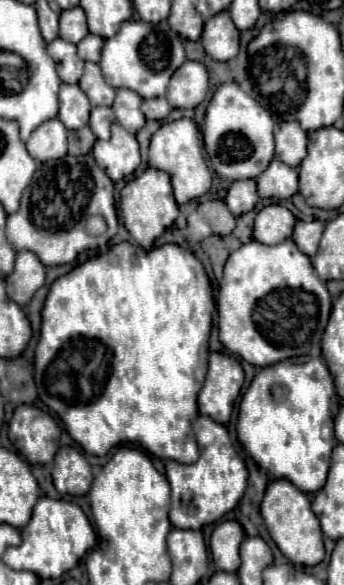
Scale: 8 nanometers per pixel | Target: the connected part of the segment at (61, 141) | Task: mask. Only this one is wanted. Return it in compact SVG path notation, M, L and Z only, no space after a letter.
M52 118L32 132L26 146L36 162L58 160L68 150L68 130L60 124L60 120Z

